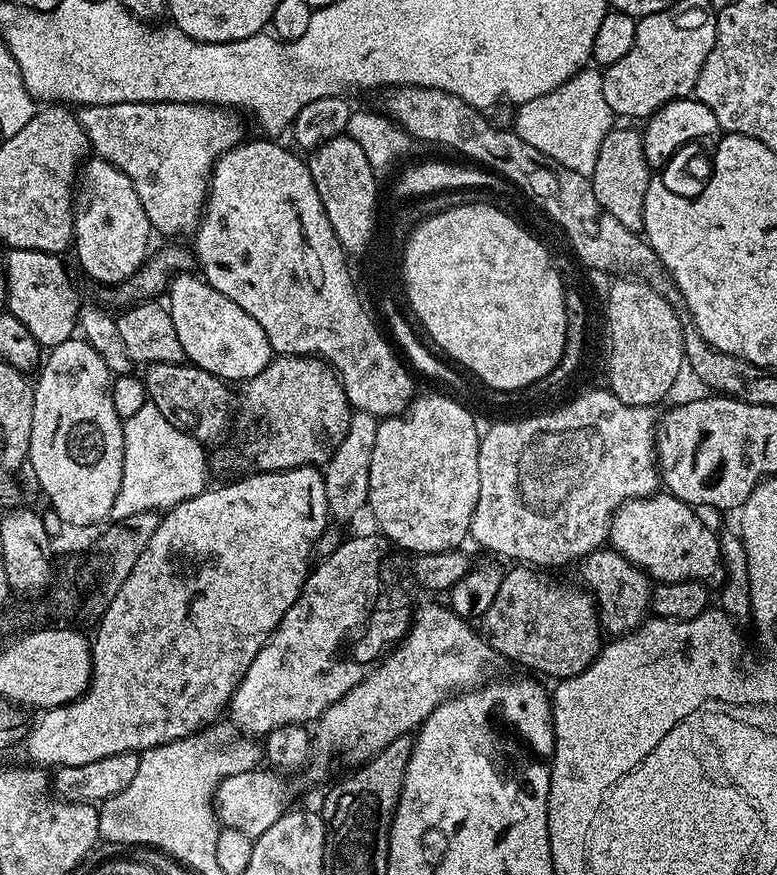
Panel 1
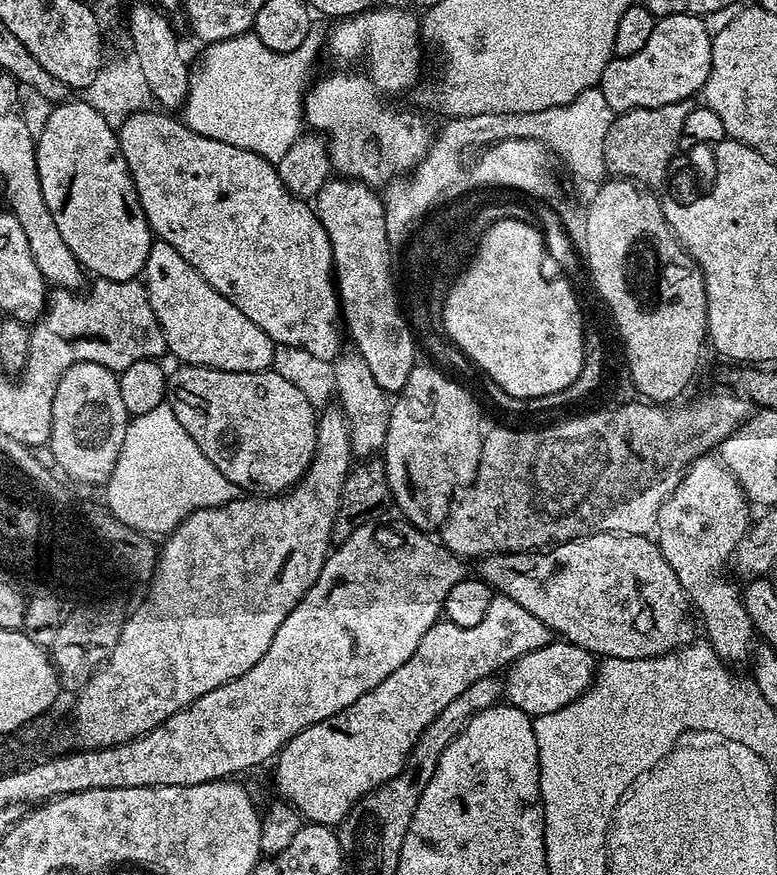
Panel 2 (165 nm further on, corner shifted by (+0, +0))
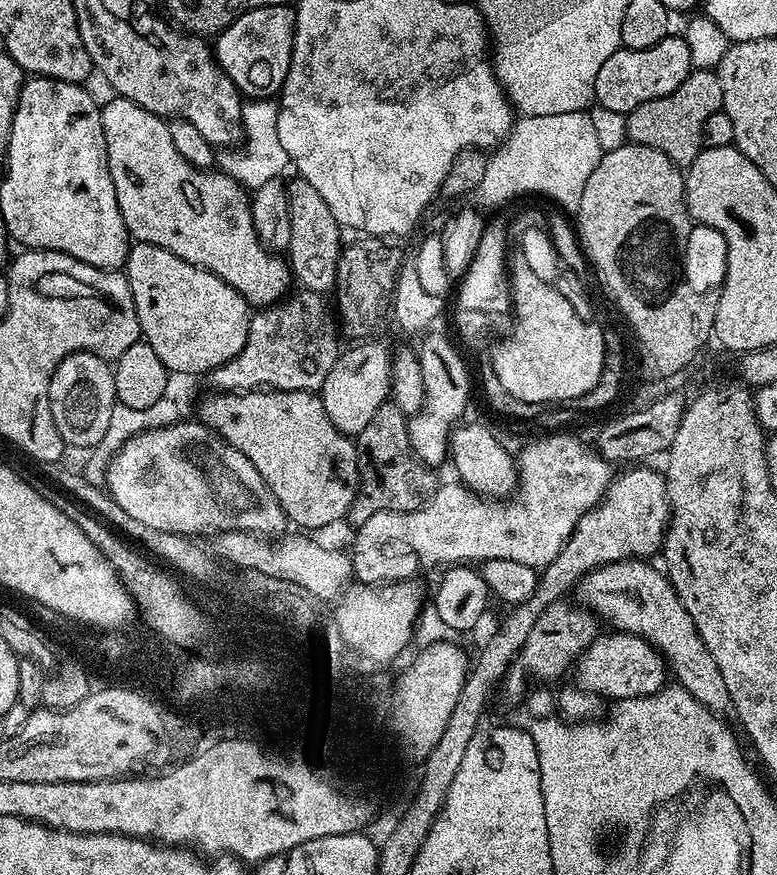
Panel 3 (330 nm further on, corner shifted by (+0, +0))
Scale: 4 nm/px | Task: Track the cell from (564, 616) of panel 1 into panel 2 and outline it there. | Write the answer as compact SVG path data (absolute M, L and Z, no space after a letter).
M499 594L493 595L490 606L483 616L482 622L469 628L450 627L447 619L436 621L426 634L422 634L422 642L418 642L418 650L390 674L374 690L362 694L346 710L326 718L322 722L314 722L306 730L302 730L290 742L286 742L275 757L276 788L281 797L297 808L305 821L313 824L327 824L338 826L346 818L346 814L368 792L374 791L378 786L390 782L404 769L408 761L410 750L414 742L426 728L442 712L449 702L454 702L466 686L478 682L478 678L499 673L507 669L522 654L530 654L550 642L550 633L546 625L530 610L522 610L518 602Z

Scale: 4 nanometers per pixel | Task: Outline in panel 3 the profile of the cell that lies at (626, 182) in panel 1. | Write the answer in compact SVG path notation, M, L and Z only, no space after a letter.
M697 68L688 75L686 82L662 98L642 102L635 110L627 113L624 132L633 144L645 144L662 150L681 169L688 169L705 147L704 127L710 114L724 107L722 82L719 71L710 68Z

